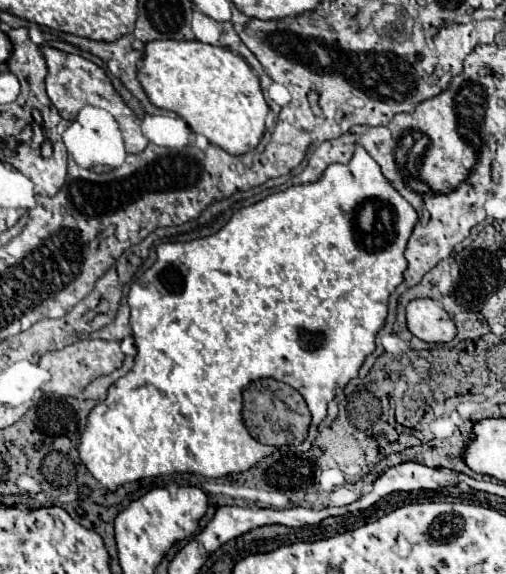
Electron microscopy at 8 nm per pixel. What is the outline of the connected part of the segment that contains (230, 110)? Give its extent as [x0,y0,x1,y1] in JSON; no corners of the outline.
[137,40,269,156]

